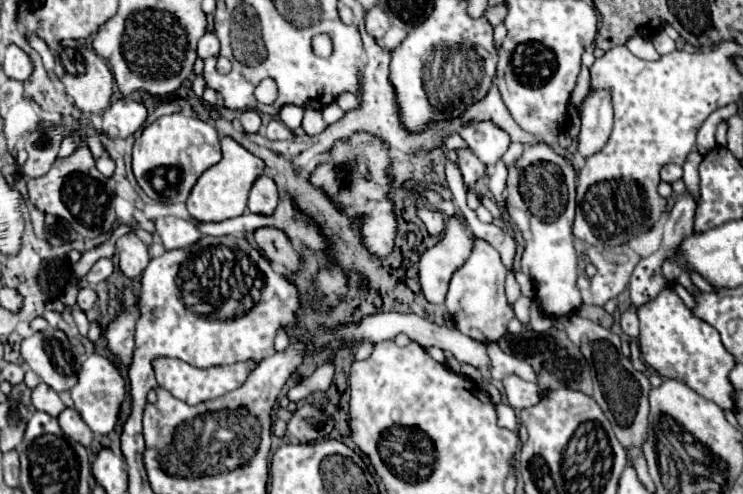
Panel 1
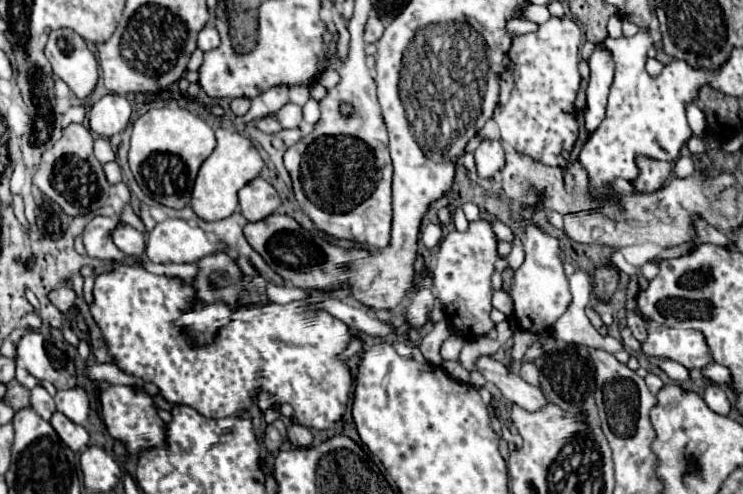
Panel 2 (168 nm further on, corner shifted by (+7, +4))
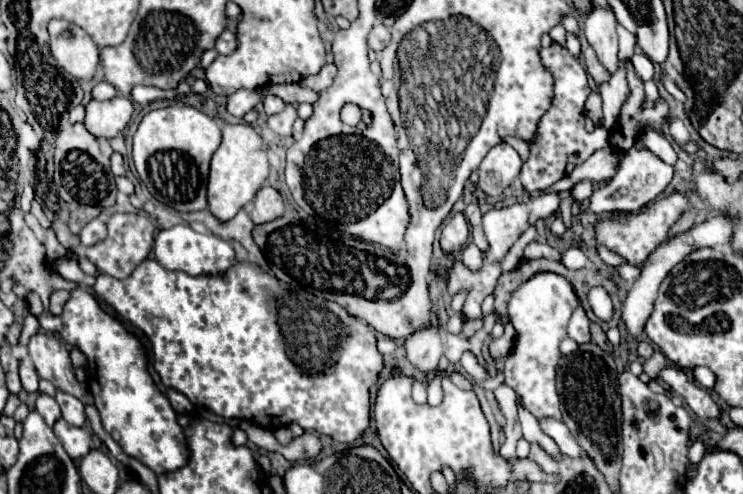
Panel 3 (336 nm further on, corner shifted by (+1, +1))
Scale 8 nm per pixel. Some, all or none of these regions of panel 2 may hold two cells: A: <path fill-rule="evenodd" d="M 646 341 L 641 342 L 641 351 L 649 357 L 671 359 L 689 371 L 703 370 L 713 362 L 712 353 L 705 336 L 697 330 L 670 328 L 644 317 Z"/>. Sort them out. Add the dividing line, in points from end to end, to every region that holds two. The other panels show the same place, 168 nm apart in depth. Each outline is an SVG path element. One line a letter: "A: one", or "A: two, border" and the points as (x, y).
A: one

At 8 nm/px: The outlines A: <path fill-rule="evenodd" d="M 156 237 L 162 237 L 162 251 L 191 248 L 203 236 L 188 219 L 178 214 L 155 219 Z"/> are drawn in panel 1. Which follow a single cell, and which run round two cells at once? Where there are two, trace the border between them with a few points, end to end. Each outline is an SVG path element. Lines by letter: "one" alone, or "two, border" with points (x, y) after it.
A: one

